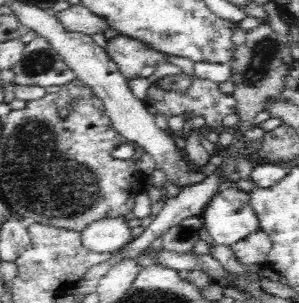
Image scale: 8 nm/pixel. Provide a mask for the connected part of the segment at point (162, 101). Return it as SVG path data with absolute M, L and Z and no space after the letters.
M191 77L186 90L174 90L172 88L164 88L158 82L152 83L147 89L146 104L152 105L160 114L164 114L167 120L174 115L202 115L206 119L206 124L210 127L210 131L222 133L223 120L227 115L236 113L237 101L234 96L220 92L218 84L214 81L208 81L200 77Z

